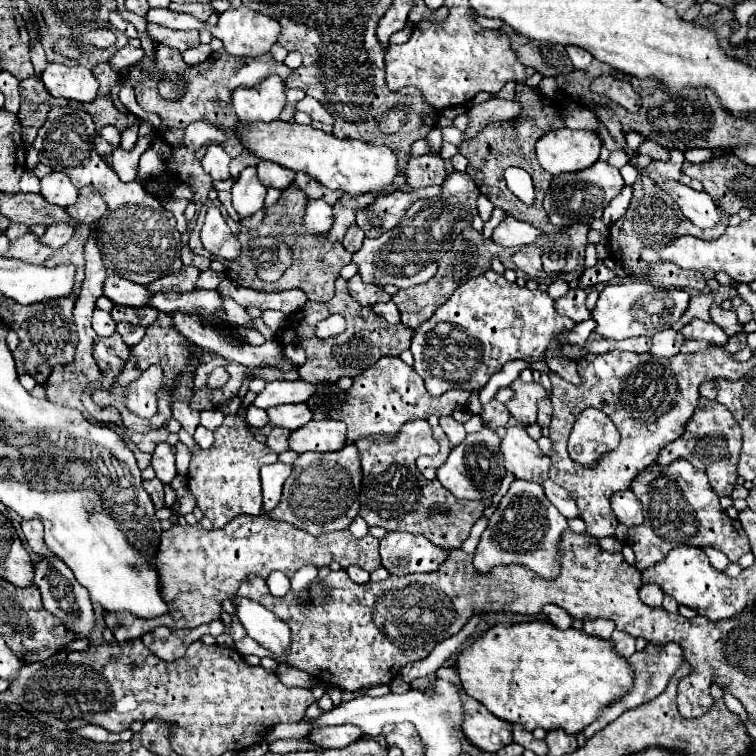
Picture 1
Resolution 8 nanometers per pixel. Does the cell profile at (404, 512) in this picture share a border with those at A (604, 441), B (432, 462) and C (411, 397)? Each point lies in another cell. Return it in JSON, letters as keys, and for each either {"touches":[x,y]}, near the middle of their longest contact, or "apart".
{"A":"apart","B":{"touches":[427,454]},"C":{"touches":[395,435]}}

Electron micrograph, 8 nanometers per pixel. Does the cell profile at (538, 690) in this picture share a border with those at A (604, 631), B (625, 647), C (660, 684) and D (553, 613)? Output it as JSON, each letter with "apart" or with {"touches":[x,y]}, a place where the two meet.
{"A":{"touches":[594,635]},"B":{"touches":[615,651]},"C":{"touches":[618,697]},"D":{"touches":[556,627]}}

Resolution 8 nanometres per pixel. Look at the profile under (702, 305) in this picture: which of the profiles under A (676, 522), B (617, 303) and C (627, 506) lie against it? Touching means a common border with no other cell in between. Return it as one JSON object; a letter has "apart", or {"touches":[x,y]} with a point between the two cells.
{"A":"apart","B":{"touches":[684,312]},"C":"apart"}

